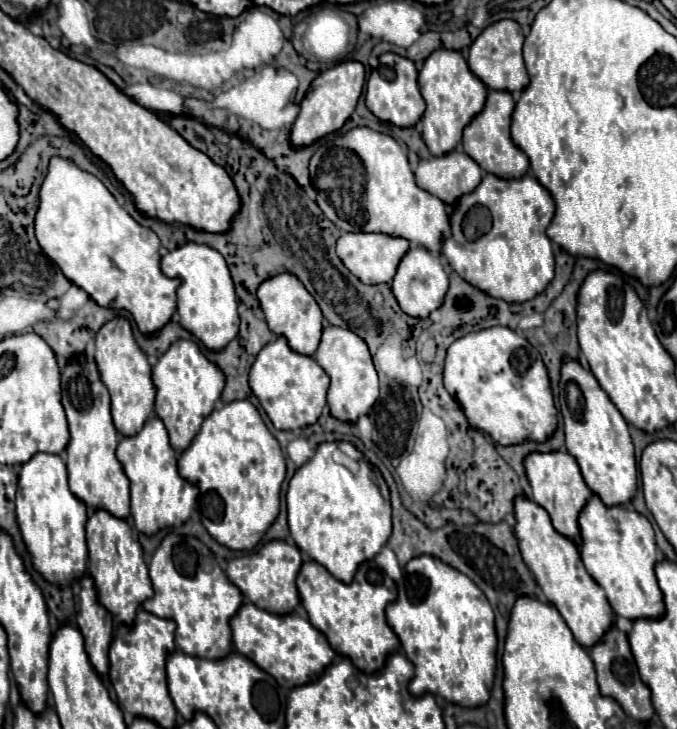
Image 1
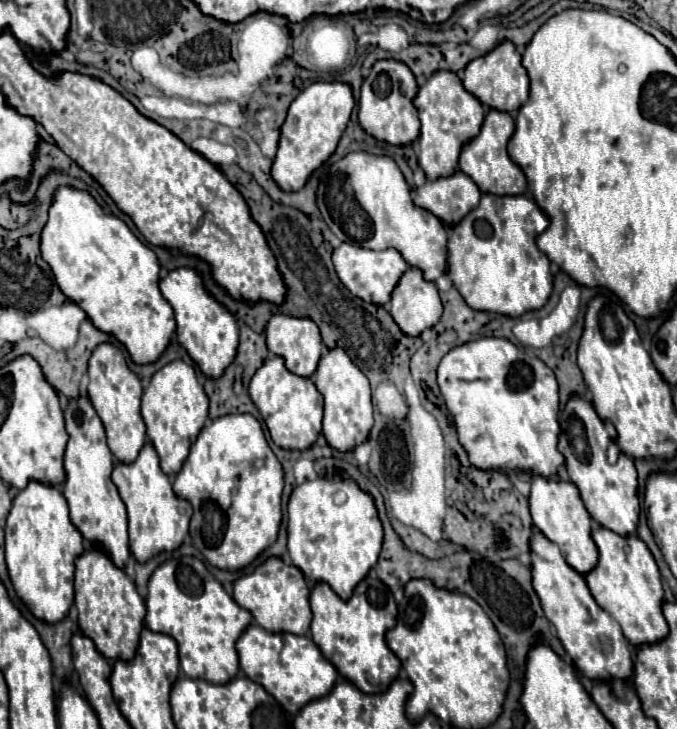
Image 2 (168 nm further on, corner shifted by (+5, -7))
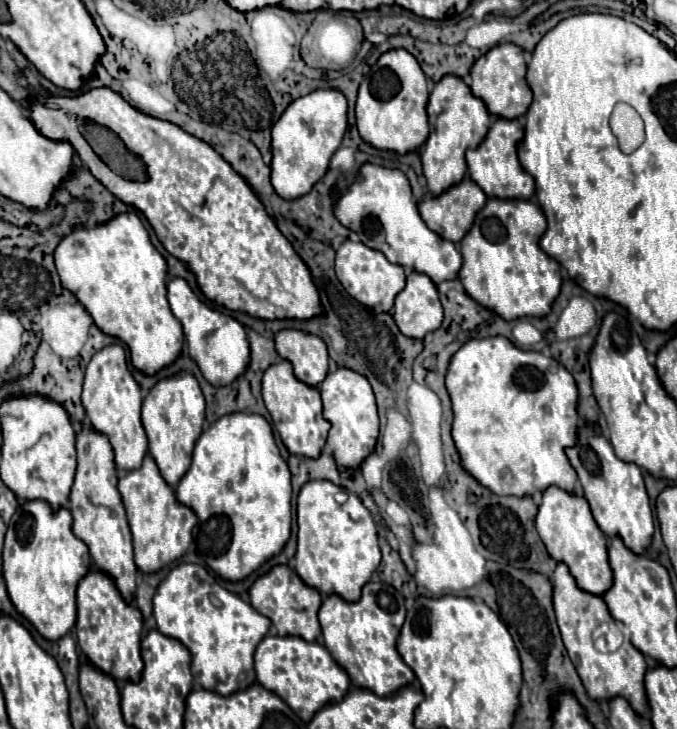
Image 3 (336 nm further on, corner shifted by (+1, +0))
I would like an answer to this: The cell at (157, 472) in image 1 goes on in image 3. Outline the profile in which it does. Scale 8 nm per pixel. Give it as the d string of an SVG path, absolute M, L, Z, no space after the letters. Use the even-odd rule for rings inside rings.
M149 454L143 458L141 468L119 474L119 492L123 496L129 528L133 534L137 568L141 572L157 572L161 566L181 558L191 542L191 530L197 522L197 516L191 508L177 500L175 490L165 482Z

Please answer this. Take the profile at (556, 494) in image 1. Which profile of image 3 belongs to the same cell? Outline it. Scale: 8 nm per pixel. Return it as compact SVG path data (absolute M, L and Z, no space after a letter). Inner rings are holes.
M557 486L543 490L543 500L537 512L537 532L547 546L547 552L557 560L565 562L577 580L579 588L601 596L611 588L611 568L607 560L607 536L597 526L589 502L583 496L565 492Z

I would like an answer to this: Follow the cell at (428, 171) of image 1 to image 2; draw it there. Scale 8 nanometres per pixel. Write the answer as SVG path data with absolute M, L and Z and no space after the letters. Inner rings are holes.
M457 171L451 177L441 177L437 181L427 181L423 187L415 189L413 203L431 211L447 227L455 227L475 203L479 203L481 191L471 177Z

